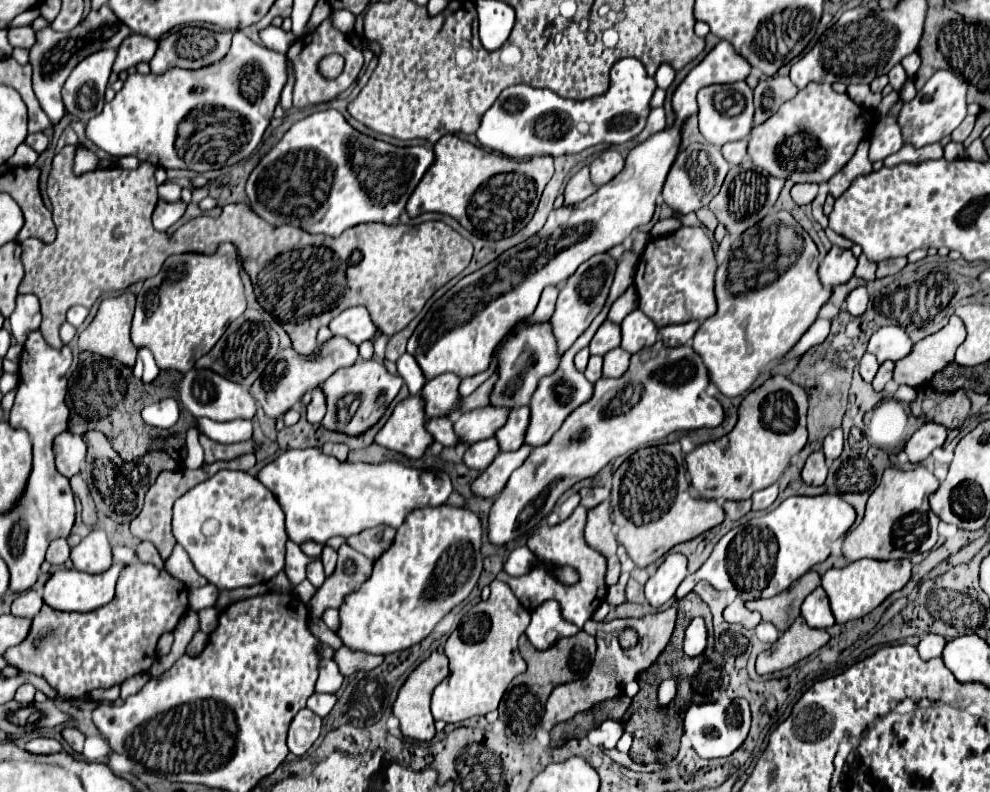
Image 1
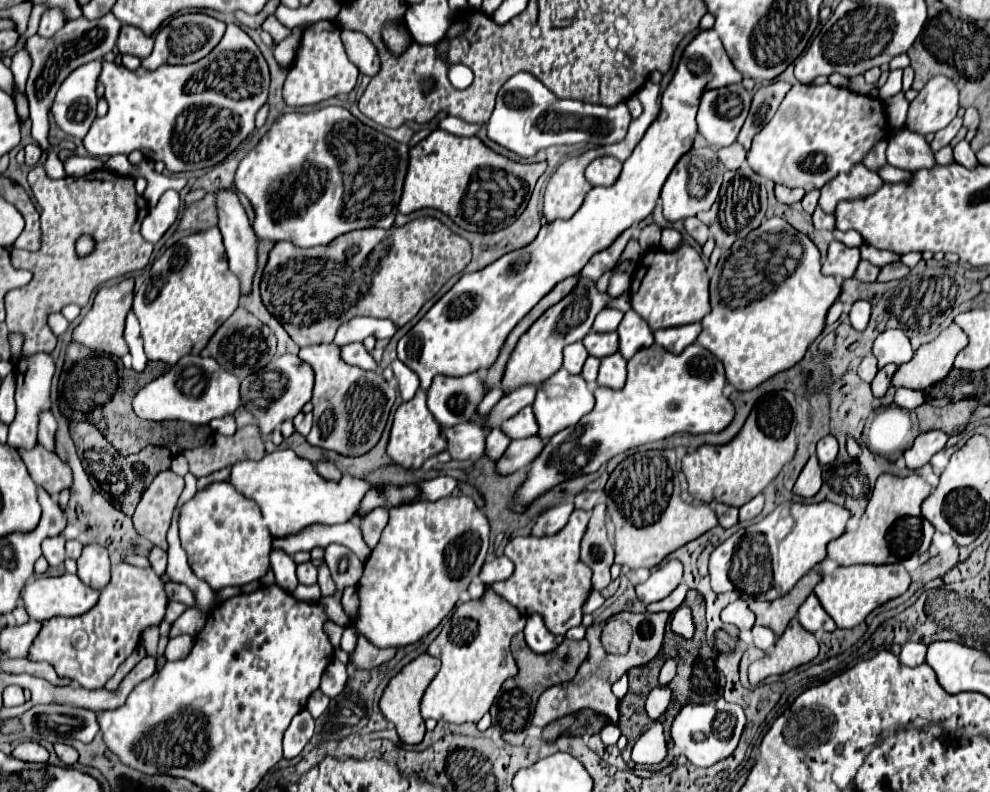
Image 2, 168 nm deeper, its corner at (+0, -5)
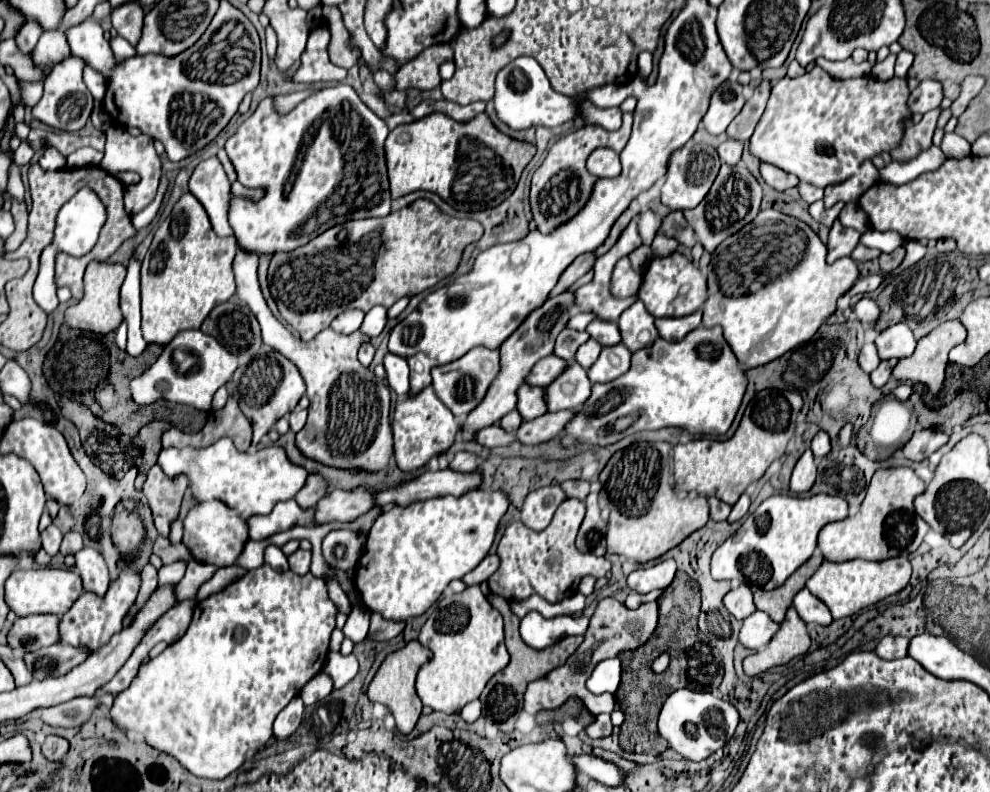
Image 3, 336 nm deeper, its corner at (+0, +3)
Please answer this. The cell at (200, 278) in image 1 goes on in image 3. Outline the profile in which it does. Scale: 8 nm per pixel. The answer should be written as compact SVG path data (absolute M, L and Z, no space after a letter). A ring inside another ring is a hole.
M185 193L171 215L159 223L155 239L141 265L141 313L143 335L147 343L169 343L181 329L199 329L205 317L235 293L231 263L235 257L235 241L221 239L213 233L205 209Z

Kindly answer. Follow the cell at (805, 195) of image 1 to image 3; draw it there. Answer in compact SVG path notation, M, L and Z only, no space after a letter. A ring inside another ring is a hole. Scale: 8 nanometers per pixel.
M761 163L761 177L765 179L765 183L777 191L787 191L791 187L797 187L799 179L795 175L789 175L785 171L781 171L779 167L773 167L773 165L767 165L767 163Z

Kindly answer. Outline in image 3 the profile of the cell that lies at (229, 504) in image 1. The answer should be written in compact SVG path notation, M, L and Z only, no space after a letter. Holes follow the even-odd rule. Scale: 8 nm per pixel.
M205 501L201 505L193 505L185 517L185 535L183 543L191 551L193 559L199 563L215 565L215 567L231 567L237 563L249 541L249 525L239 515L221 505L221 501Z

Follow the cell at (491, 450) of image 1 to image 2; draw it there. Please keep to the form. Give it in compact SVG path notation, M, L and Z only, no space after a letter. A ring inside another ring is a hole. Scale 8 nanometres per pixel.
M495 427L487 435L487 451L485 451L485 455L489 455L491 459L497 461L497 459L501 459L501 455L505 453L509 443L511 443L511 439L501 431L501 427Z

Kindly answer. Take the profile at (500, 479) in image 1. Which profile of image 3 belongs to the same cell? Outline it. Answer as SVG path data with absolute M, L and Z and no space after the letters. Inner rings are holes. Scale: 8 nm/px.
M561 411L561 413L545 413L533 421L525 421L517 429L517 441L523 445L539 445L543 441L551 441L557 437L565 423L573 417L571 411Z

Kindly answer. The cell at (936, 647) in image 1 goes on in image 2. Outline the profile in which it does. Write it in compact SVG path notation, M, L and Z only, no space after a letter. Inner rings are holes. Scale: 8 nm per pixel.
M905 643L903 647L901 647L901 653L897 655L899 657L899 663L901 665L907 665L907 667L917 667L917 665L921 665L923 663L923 659L925 659L925 649L927 649L927 645L923 645L923 643Z

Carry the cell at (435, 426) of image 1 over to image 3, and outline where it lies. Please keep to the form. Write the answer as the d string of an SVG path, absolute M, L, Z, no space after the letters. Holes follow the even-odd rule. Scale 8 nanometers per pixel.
M491 425L491 427L481 429L481 433L477 433L477 437L473 441L491 449L491 447L501 447L501 445L513 443L515 441L515 433L505 433L499 425Z

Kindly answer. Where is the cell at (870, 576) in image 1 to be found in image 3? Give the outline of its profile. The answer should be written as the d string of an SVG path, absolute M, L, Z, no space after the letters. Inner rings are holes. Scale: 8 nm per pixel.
M903 555L897 559L885 559L873 563L865 559L853 559L843 563L823 561L817 573L807 581L807 589L829 607L833 619L843 619L855 615L863 607L877 603L879 599L899 593L909 583L909 577L911 577L911 563Z

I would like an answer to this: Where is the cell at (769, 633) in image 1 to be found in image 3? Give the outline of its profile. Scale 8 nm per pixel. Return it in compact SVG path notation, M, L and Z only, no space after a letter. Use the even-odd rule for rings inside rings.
M755 611L743 621L741 633L739 633L739 643L743 643L749 649L761 649L765 647L775 631L779 629L777 623L773 623L763 611Z

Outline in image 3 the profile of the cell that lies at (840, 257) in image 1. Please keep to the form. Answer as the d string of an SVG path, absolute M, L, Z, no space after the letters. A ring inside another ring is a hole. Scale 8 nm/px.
M835 221L829 231L829 241L827 241L827 247L829 247L827 263L835 263L841 257L849 257L853 249L859 245L859 237L861 233L857 233L855 229L847 229L839 221Z

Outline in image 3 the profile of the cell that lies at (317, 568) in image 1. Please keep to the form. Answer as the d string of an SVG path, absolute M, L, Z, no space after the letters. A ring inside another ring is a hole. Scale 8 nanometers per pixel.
M297 549L297 551L289 557L289 567L291 567L291 571L297 573L297 575L309 573L309 565L311 565L311 551Z

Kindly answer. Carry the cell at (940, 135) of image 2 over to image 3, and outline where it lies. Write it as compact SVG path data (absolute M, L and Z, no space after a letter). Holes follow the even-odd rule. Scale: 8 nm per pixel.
M933 109L933 111L929 111L929 113L923 115L921 123L917 123L917 125L913 123L913 125L905 131L899 147L891 153L893 159L897 159L897 161L907 161L907 159L919 155L921 151L929 149L929 147L931 147L933 133L935 133L935 129L937 129L937 119L939 119L939 115L941 115L941 109Z

